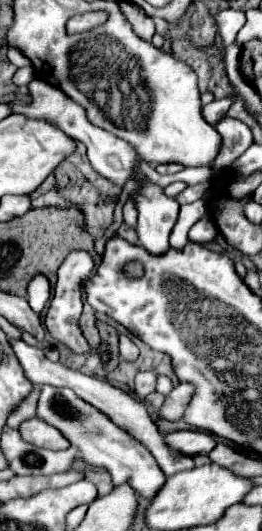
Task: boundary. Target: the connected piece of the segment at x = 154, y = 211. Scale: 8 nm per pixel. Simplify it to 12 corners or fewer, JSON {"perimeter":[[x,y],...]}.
{"perimeter":[[142,180],[138,238],[152,254],[168,250],[178,202]]}

